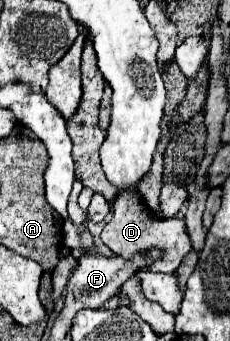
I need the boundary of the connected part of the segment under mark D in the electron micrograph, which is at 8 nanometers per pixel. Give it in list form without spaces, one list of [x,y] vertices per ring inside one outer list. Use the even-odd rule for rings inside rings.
[[[137,187],[123,191],[115,199],[113,219],[103,229],[103,243],[123,259],[133,259],[135,253],[147,253],[155,249],[161,251],[161,257],[147,267],[149,271],[161,271],[161,273],[175,273],[181,259],[191,251],[191,239],[189,233],[185,231],[185,221],[161,219],[155,213],[151,213]]]

